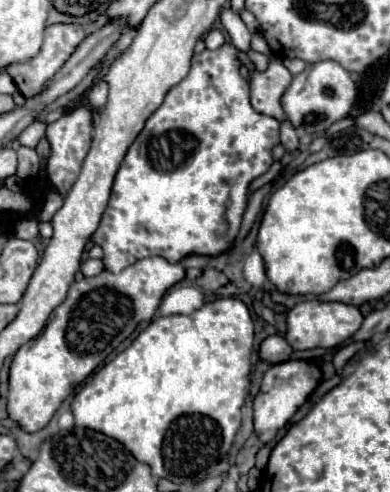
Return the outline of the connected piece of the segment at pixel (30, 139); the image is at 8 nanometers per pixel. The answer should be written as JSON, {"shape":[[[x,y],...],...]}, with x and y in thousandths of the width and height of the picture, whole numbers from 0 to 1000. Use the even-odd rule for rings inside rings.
{"shape":[[[92,246],[92,250],[82,250],[77,258],[67,258],[67,262],[62,262],[62,270],[51,270],[46,287],[51,287],[51,295],[92,299],[92,295],[97,295],[97,287],[103,287],[103,278],[113,274],[113,266],[118,266],[118,254],[113,254],[108,246]]]}

